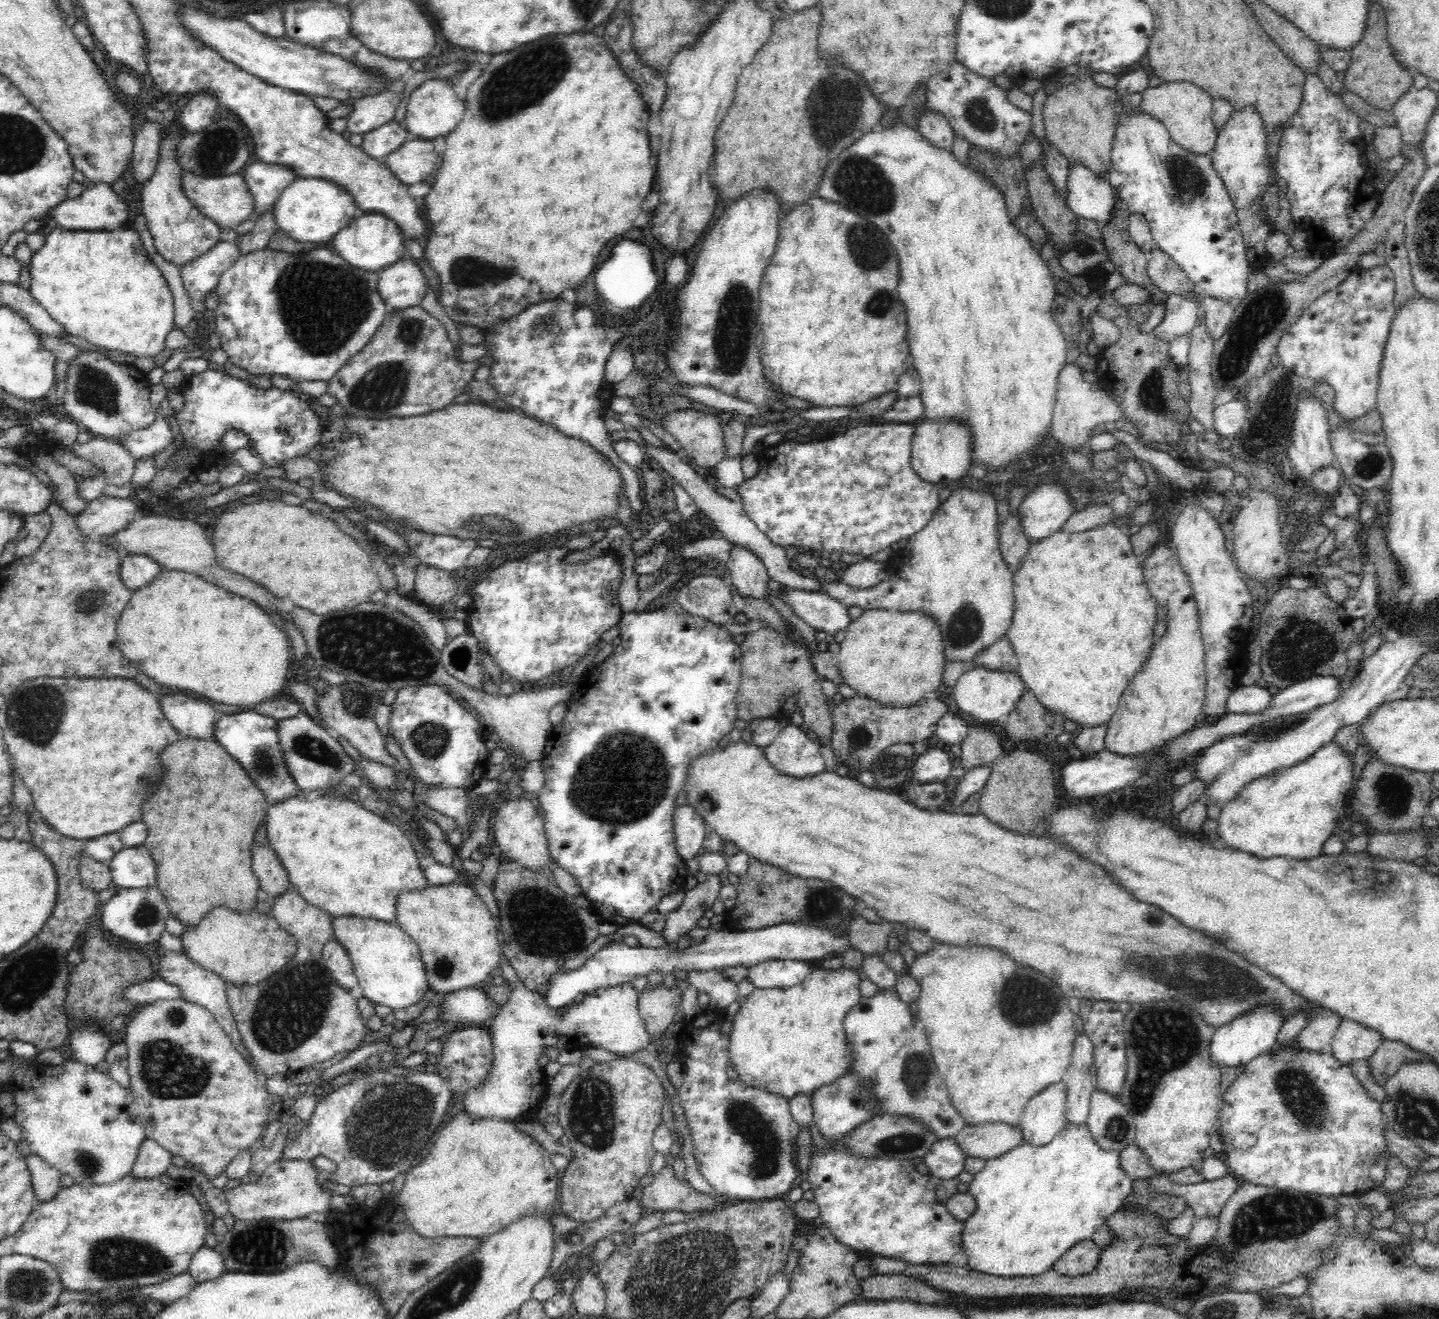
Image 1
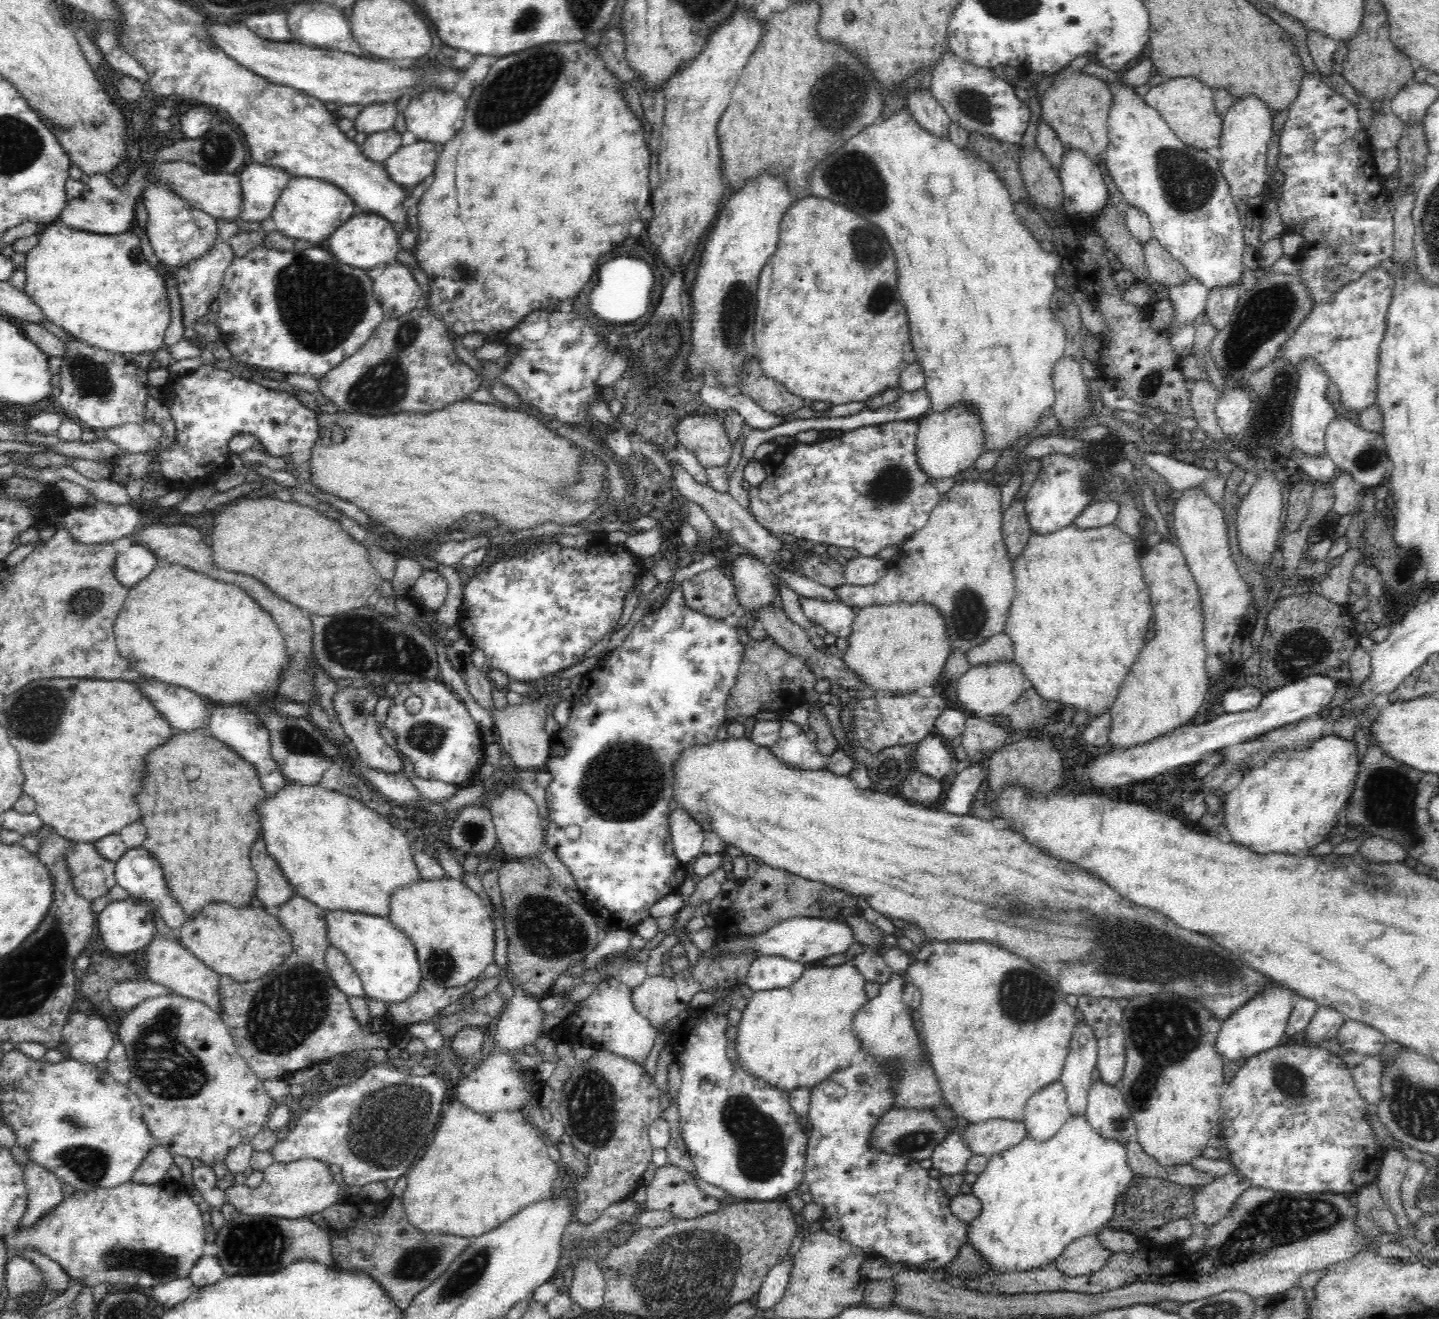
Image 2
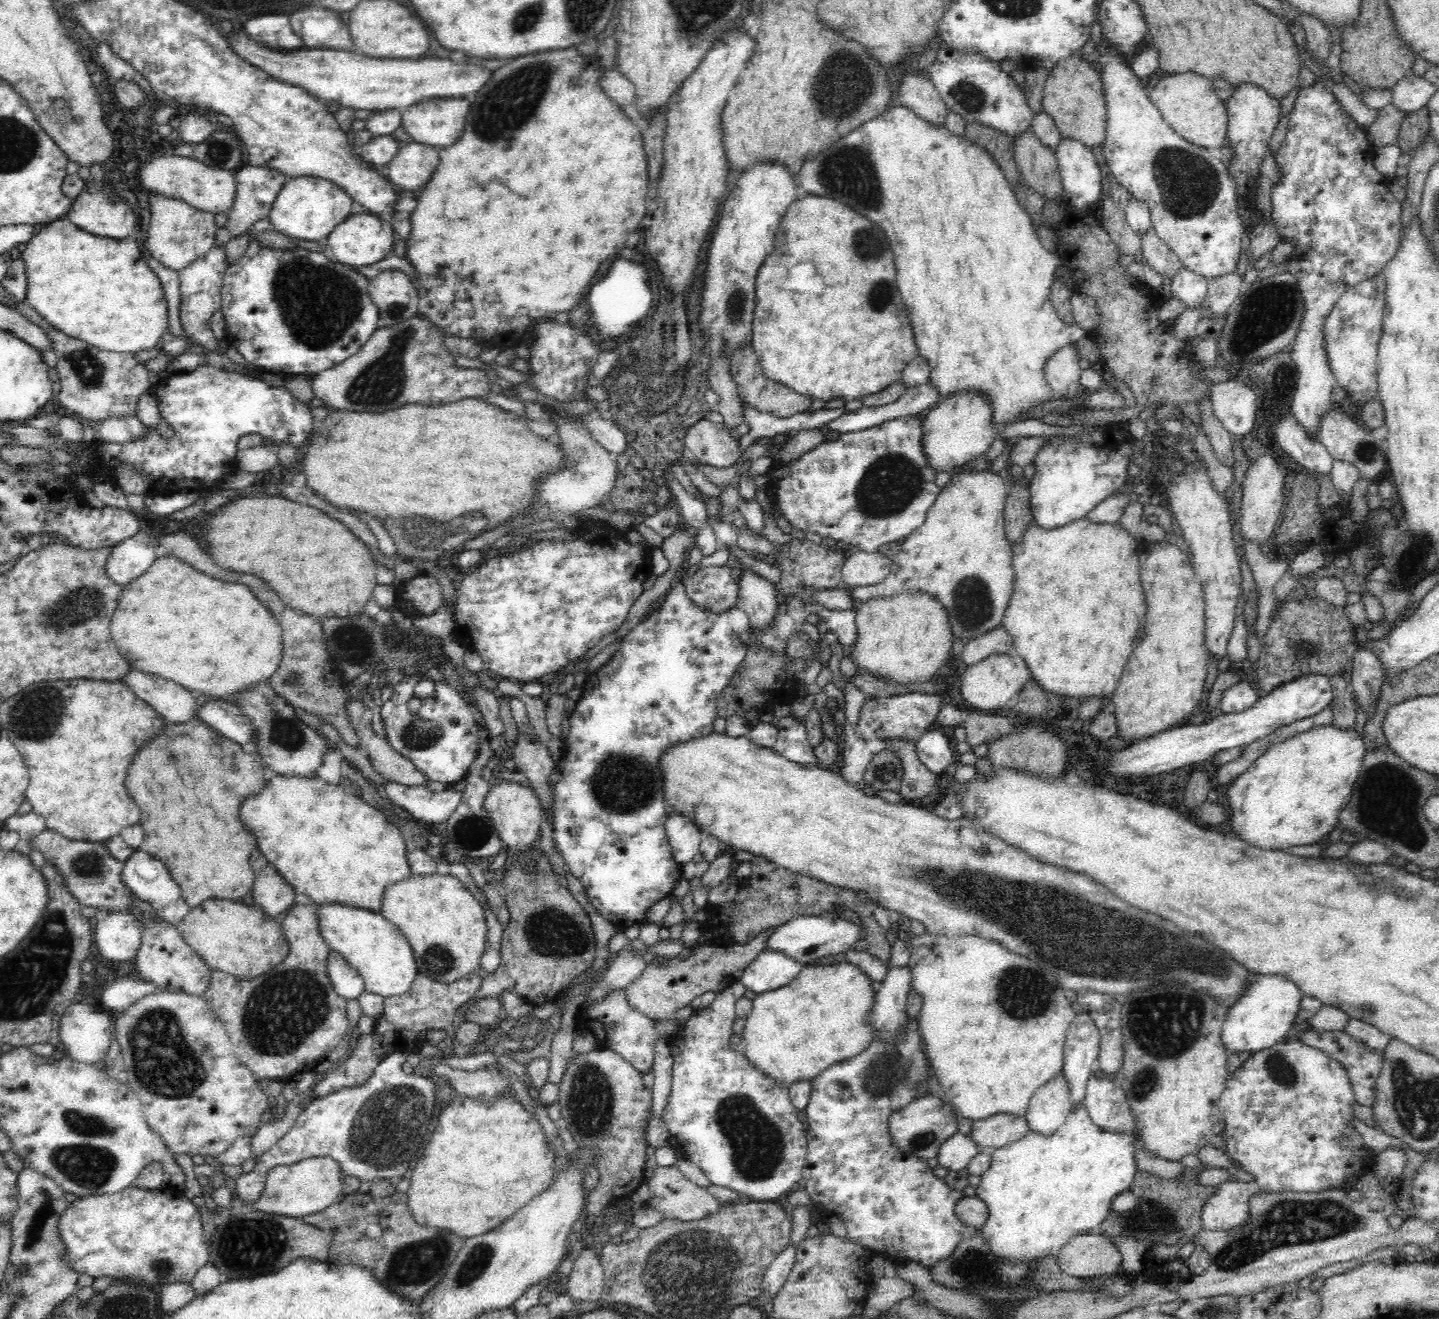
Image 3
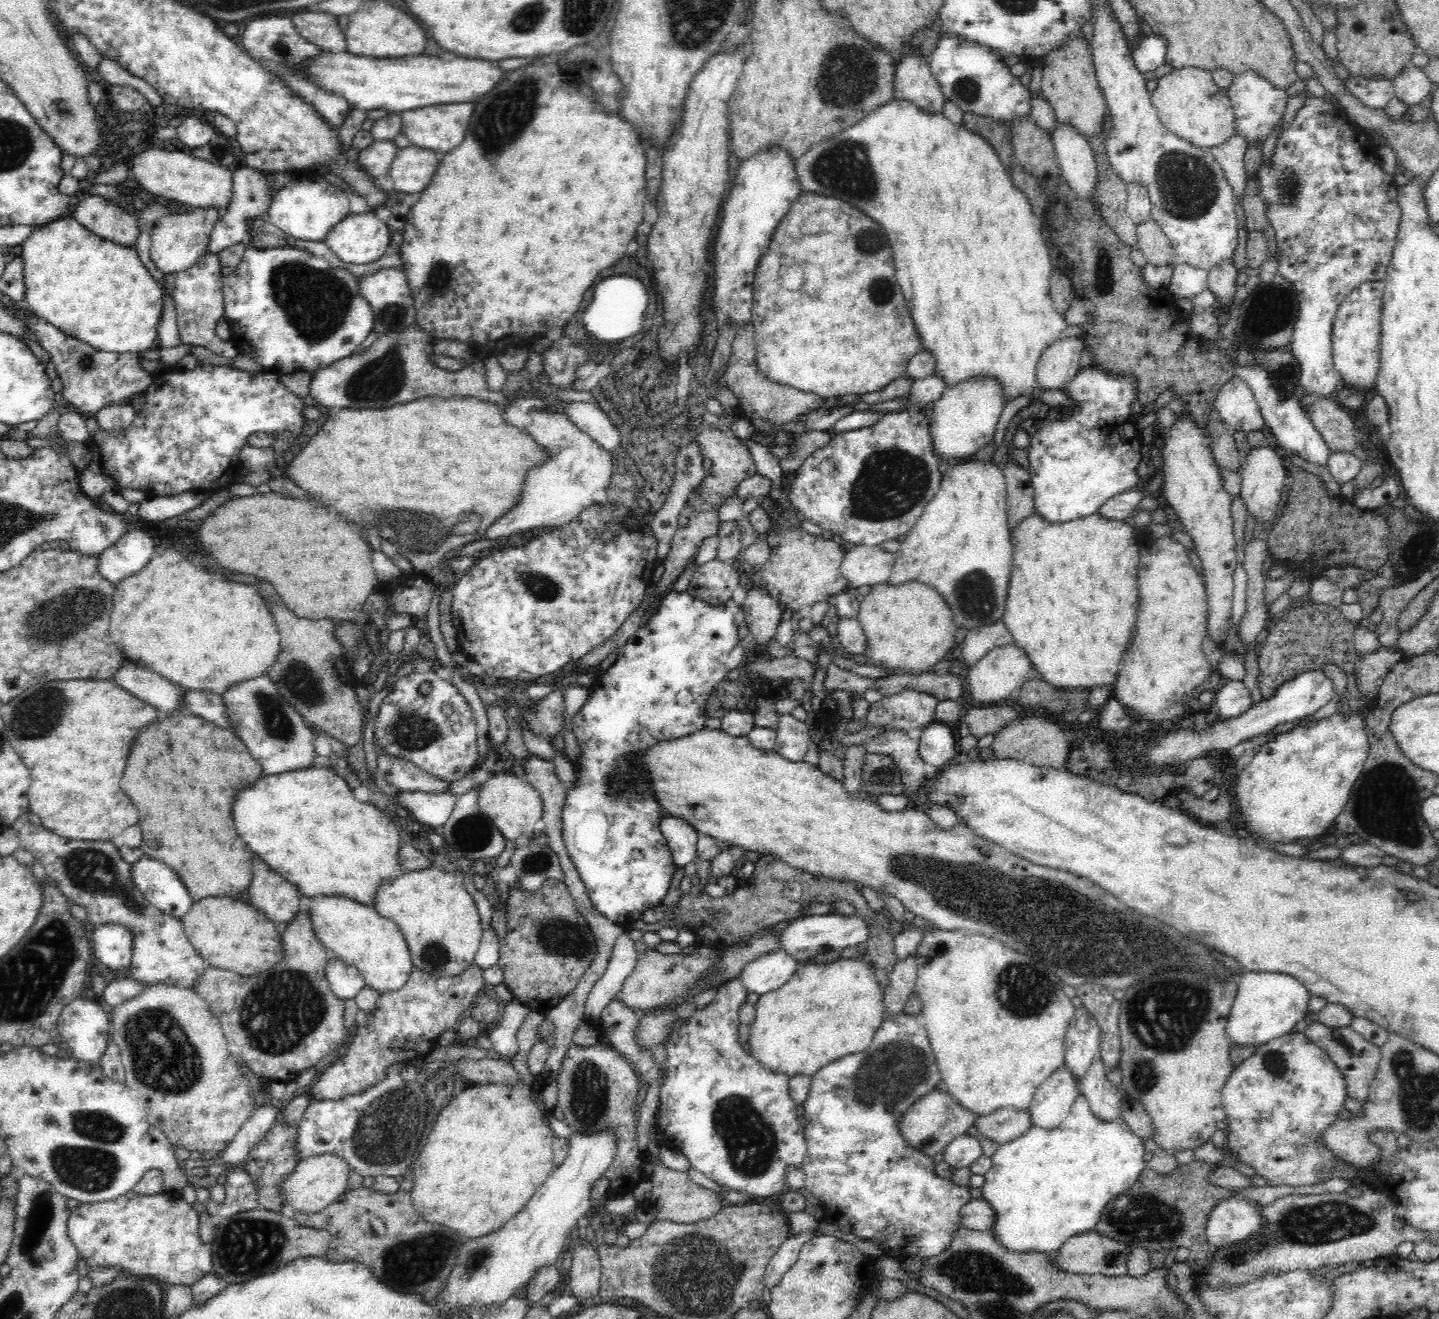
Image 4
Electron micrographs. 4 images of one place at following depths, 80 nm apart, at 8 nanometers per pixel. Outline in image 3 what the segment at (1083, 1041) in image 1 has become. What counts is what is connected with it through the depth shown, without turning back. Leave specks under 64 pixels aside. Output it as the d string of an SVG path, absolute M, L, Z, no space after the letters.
M1078 1011L1066 1036L1062 1075L1070 1091L1071 1105L1085 1103L1087 1082L1094 1073L1100 1036L1088 1013Z

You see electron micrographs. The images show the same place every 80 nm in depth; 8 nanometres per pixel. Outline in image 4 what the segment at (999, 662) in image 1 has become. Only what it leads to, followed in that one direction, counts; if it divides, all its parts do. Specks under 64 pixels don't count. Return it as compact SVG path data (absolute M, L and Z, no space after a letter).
M1002 621L981 626L967 632L962 642L962 664L974 666L992 649L1013 644L1013 636Z

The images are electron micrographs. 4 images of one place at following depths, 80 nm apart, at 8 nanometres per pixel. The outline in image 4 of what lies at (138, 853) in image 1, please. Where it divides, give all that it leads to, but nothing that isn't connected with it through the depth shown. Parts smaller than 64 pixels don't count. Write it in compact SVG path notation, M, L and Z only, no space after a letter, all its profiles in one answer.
M145 854L130 866L132 883L142 891L144 899L148 899L156 909L182 920L193 902L178 874Z

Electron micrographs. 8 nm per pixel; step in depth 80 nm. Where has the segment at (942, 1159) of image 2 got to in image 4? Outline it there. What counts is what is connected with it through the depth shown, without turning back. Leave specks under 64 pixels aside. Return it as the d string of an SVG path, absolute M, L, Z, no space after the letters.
M960 1134L942 1152L942 1162L954 1169L968 1168L982 1156L980 1143L971 1135Z

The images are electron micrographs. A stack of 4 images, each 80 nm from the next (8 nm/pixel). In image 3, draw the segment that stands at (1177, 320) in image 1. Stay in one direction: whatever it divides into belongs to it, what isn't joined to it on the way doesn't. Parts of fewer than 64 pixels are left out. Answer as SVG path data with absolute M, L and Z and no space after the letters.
M1184 268L1170 278L1166 288L1172 297L1184 304L1185 309L1192 309L1204 306L1207 300L1207 284L1204 277Z

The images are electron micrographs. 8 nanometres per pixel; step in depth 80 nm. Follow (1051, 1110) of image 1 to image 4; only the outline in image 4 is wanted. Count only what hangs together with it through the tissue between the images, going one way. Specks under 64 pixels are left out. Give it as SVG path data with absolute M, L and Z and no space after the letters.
M1061 1067L1040 1083L1027 1109L1032 1126L1042 1129L1057 1127L1069 1114L1079 1096L1079 1086L1072 1072Z

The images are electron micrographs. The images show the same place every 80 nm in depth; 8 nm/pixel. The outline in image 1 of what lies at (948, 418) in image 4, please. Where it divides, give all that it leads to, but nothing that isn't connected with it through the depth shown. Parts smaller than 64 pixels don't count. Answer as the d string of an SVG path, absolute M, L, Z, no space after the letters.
M958 419L920 420L911 440L911 467L924 481L935 486L948 486L953 480L959 480L966 475L971 465L972 441L970 428Z

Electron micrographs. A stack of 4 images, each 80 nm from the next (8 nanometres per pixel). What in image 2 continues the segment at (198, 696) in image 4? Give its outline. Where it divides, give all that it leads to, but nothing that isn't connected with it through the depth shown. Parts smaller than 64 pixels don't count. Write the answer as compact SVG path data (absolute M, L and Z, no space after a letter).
M210 707L208 714L209 733L216 739L220 739L229 749L242 757L248 765L252 765L252 769L256 771L256 775L260 779L260 785L263 786L266 796L271 797L280 789L283 789L287 778L281 773L277 762L271 758L271 742L269 742L269 733L267 728L263 726L263 720L259 720L259 716L242 709L242 707Z

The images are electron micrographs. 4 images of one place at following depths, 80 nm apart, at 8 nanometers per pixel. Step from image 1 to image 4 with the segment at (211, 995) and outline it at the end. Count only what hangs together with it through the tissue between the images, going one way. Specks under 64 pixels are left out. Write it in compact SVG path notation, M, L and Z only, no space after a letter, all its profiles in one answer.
M28 808L12 824L11 828L19 836L19 846L32 852L64 897L85 908L86 923L100 926L117 922L134 934L134 958L129 964L134 980L148 985L166 983L196 992L195 984L208 967L205 960L188 941L182 921L156 909L144 899L142 891L132 883L130 863L120 857L115 841L64 838L43 826L31 826L28 823L30 813Z

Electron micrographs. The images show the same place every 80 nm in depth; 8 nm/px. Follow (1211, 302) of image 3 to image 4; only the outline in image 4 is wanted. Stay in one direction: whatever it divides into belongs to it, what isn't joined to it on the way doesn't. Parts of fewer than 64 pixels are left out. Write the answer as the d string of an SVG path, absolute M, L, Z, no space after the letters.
M1224 261L1207 272L1207 289L1214 295L1214 301L1219 302L1220 309L1228 309L1236 292L1236 277L1238 271L1232 261Z

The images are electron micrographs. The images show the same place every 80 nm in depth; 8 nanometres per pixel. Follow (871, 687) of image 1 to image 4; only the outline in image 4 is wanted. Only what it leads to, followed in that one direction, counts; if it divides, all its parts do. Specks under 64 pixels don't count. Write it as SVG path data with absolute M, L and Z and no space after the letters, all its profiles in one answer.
M907 582L904 586L889 586L888 583L872 586L870 594L860 603L857 622L866 637L866 664L884 670L896 670L904 675L921 675L934 670L934 666L944 659L950 648L954 646L954 624L951 608L935 588L921 582Z

